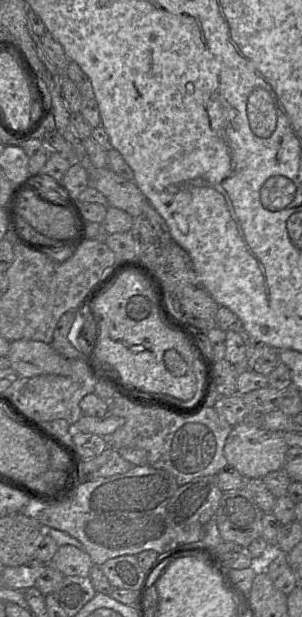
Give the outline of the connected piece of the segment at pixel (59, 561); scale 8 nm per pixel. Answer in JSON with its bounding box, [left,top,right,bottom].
[45,544,94,577]

